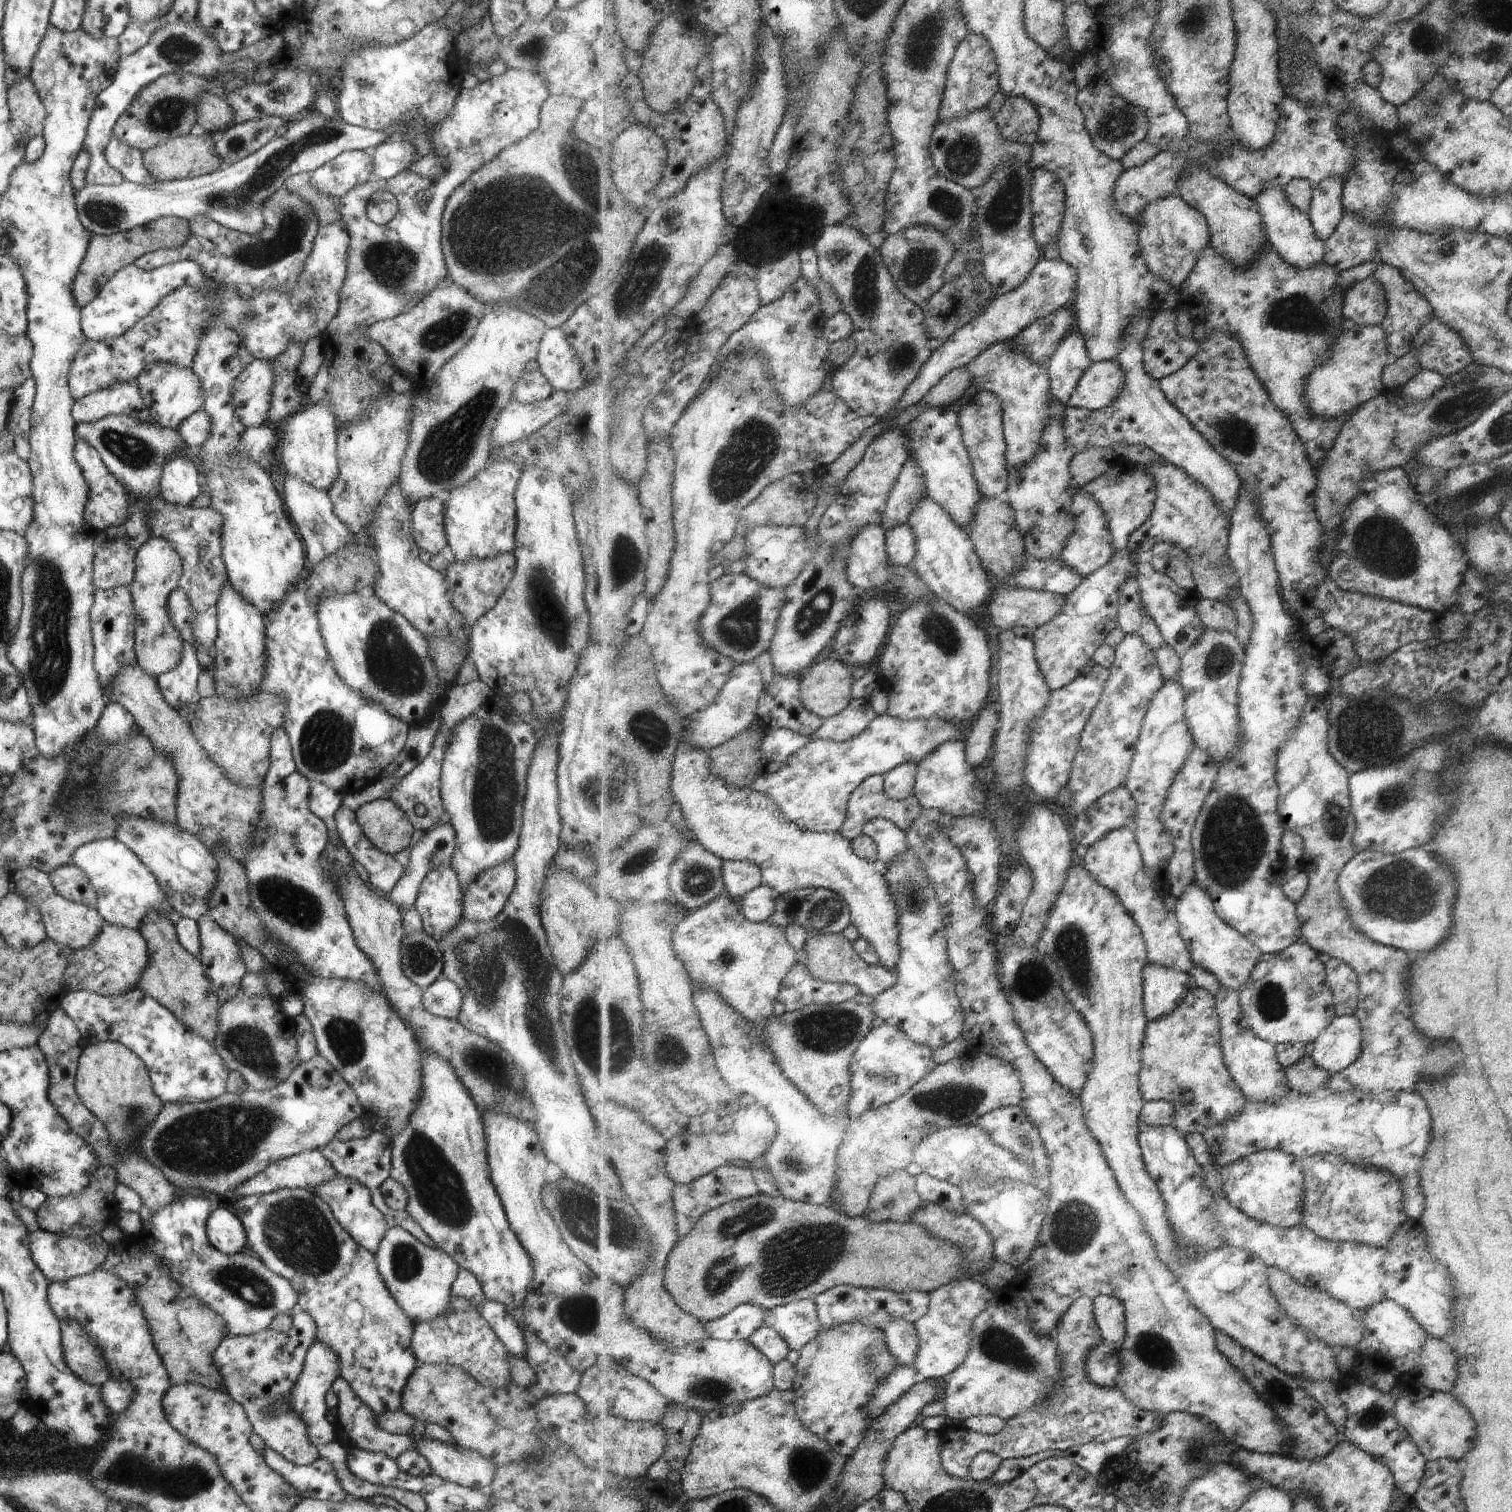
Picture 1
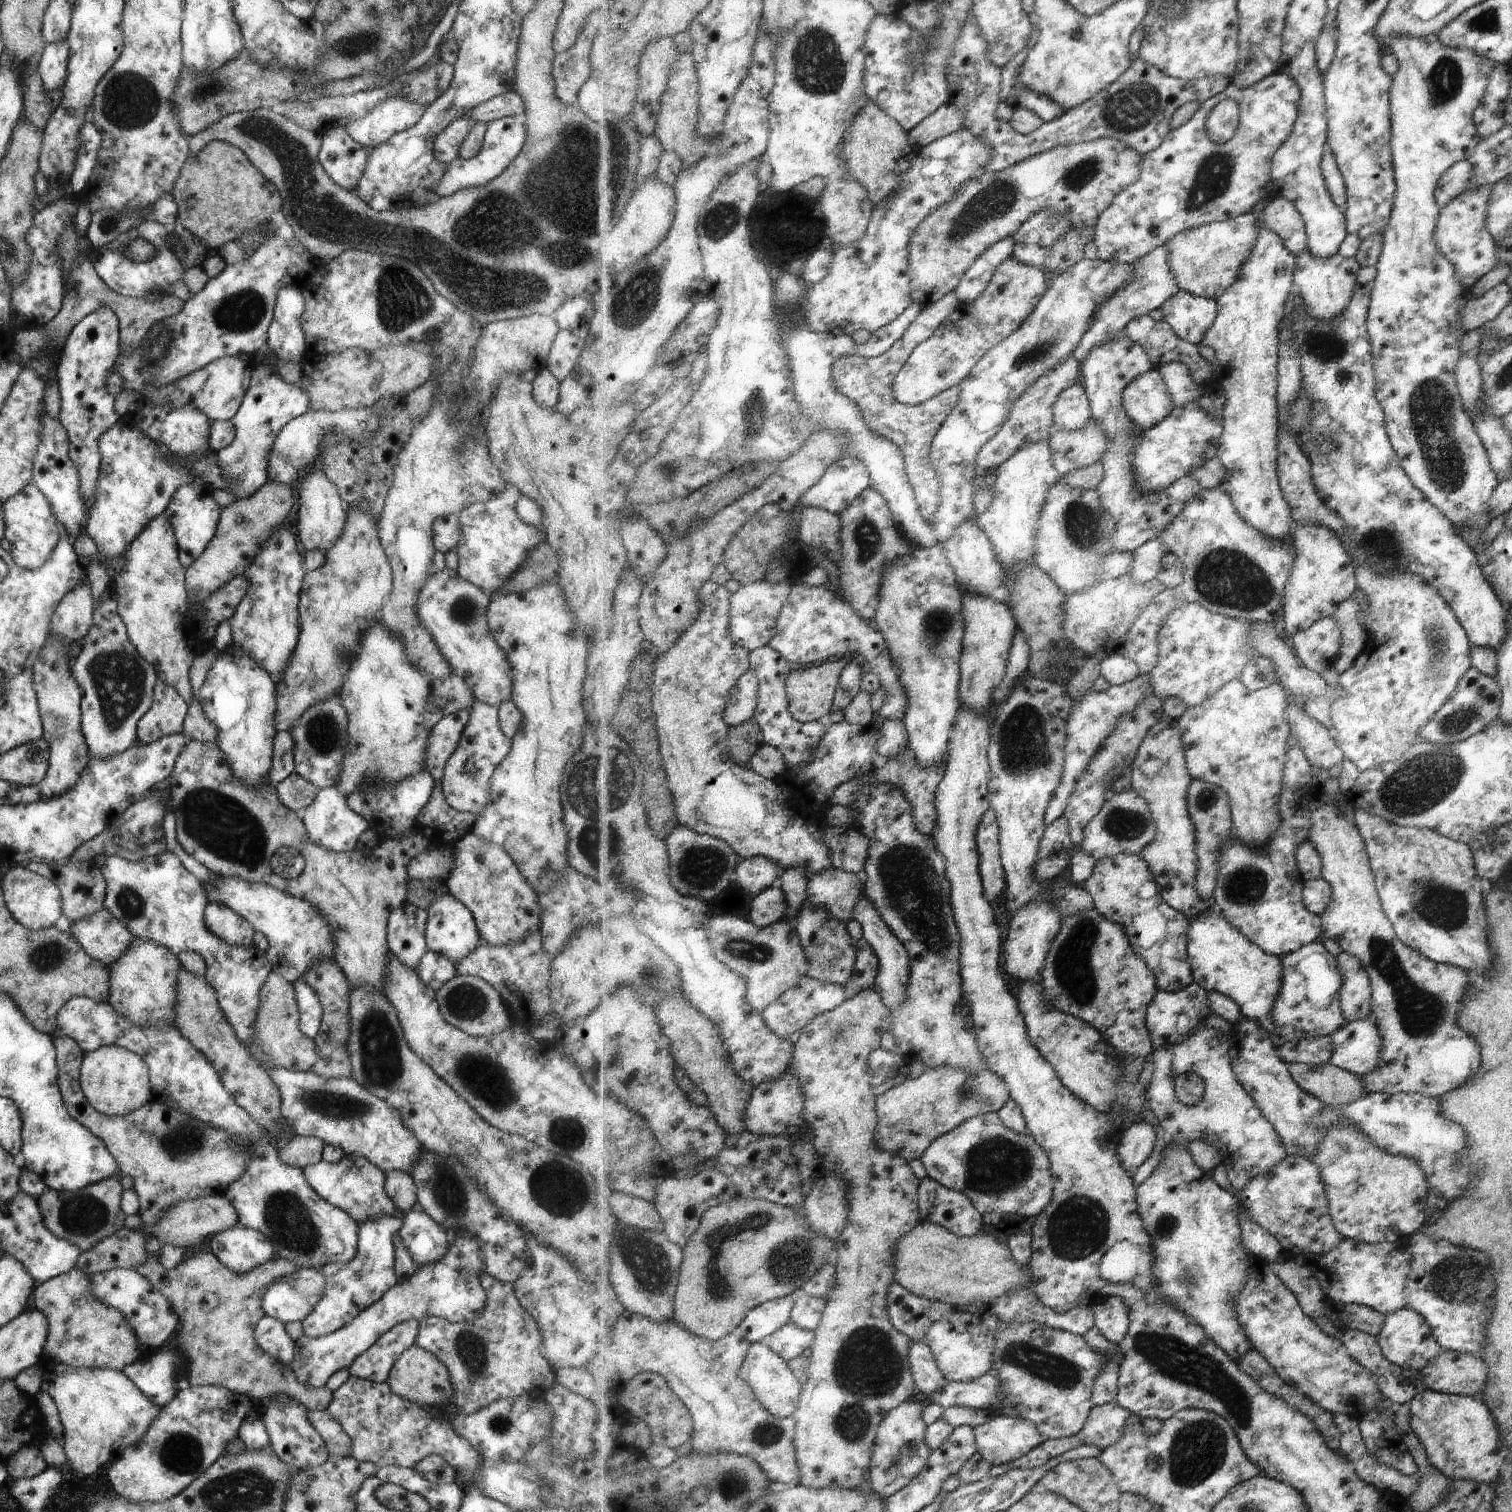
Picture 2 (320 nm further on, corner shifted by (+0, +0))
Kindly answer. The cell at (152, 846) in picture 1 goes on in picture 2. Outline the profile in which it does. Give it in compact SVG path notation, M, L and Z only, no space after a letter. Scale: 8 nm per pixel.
M213 874L209 882L203 885L207 902L221 904L239 914L252 928L268 941L264 952L272 971L283 980L292 983L309 968L313 962L333 957L331 928L325 924L320 912L317 912L307 900L295 898L264 883L245 882L241 878Z

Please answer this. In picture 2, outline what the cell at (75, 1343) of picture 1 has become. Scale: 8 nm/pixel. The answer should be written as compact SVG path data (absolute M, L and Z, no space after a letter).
M76 1267L33 1288L33 1306L47 1320L43 1353L55 1363L72 1368L90 1367L121 1371L139 1356L139 1344L123 1314L99 1302L87 1288L88 1276Z

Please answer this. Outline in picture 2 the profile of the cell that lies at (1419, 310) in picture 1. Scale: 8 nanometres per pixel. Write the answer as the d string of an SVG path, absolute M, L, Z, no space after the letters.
M1491 185L1463 190L1453 201L1439 208L1433 242L1437 252L1453 266L1453 274L1467 293L1481 276L1496 267L1494 242L1485 232L1485 208L1491 194Z

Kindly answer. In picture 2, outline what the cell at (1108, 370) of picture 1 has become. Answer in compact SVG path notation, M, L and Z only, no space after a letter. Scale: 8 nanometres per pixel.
M1159 369L1139 376L1123 392L1123 408L1144 431L1158 426L1175 410L1172 396Z

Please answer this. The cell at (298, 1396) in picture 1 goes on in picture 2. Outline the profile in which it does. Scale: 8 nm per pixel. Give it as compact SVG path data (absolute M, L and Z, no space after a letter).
M459 1232L443 1258L433 1264L416 1267L411 1276L398 1279L376 1302L361 1310L342 1328L318 1338L304 1335L297 1338L293 1360L289 1364L295 1380L307 1388L323 1387L331 1374L349 1367L358 1355L378 1343L381 1334L403 1320L419 1321L423 1316L433 1316L452 1323L475 1320L483 1312L486 1296L477 1278L481 1270L485 1269L479 1242Z

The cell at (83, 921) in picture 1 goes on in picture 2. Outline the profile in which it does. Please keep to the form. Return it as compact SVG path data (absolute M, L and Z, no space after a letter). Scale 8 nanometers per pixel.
M106 909L71 922L67 933L93 960L108 967L131 944L132 936Z

